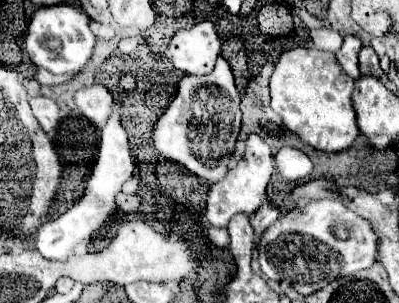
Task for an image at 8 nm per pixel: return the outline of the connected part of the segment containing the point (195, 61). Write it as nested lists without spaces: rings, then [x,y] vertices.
[[[199,22],[179,30],[171,38],[165,54],[175,68],[185,66],[185,72],[189,74],[209,74],[221,54],[221,40],[211,22]]]

